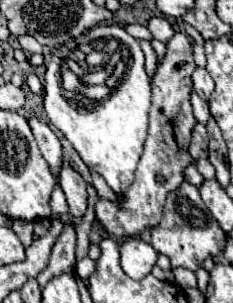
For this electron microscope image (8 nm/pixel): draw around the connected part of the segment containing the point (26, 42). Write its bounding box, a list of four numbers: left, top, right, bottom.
[18,35,42,53]

